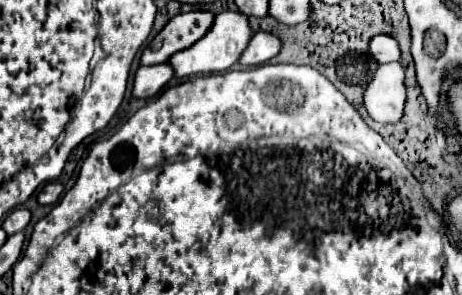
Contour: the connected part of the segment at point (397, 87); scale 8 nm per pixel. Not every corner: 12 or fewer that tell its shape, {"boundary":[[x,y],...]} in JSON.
{"boundary":[[381,64],[365,90],[375,122],[403,118],[405,70]]}

